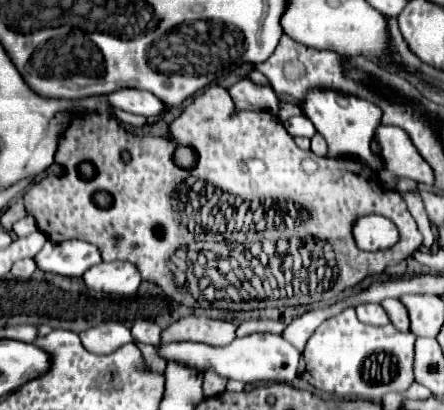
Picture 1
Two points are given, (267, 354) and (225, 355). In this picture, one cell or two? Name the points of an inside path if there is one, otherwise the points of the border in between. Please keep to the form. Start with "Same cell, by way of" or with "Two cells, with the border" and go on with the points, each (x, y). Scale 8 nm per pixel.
Same cell, by way of (247, 353)

